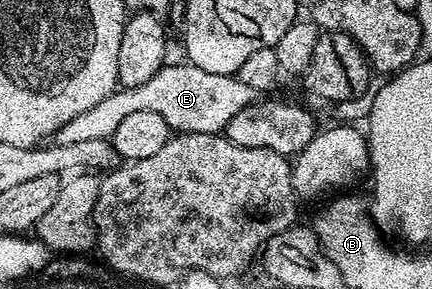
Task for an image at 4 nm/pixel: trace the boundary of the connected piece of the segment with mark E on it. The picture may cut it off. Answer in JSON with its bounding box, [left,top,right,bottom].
[55,61,258,145]

